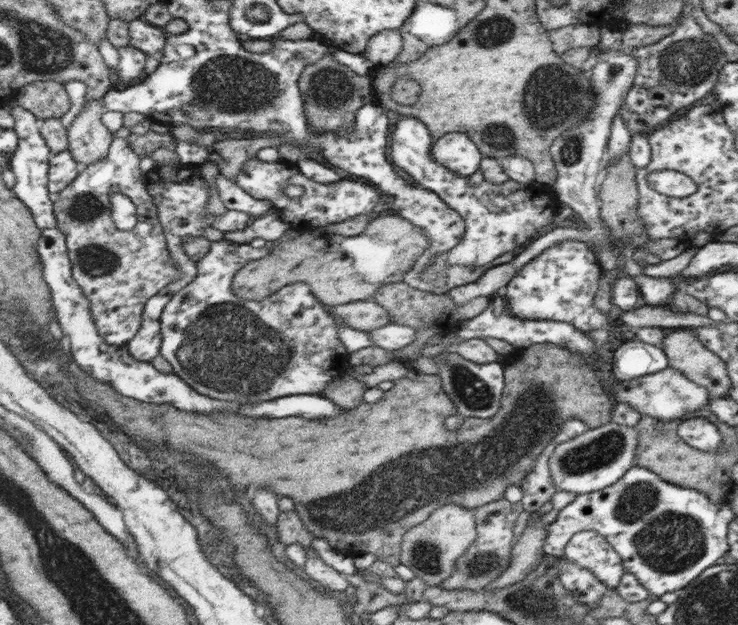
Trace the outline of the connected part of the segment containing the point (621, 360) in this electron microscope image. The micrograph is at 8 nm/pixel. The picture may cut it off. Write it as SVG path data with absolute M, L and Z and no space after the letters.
M637 338L618 347L613 357L613 372L618 381L628 381L664 370L669 360L662 347Z

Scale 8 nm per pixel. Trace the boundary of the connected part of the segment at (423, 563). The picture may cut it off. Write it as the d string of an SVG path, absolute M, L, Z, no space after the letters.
M452 503L444 504L436 509L424 523L404 533L401 544L401 564L408 566L415 576L424 580L427 586L443 584L444 579L454 573L456 560L464 555L477 536L473 509Z

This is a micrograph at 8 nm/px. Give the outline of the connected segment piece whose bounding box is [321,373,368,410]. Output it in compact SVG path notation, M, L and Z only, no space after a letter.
M347 373L332 380L321 393L324 398L330 398L340 408L354 408L362 402L363 395L368 388L360 382L353 380Z

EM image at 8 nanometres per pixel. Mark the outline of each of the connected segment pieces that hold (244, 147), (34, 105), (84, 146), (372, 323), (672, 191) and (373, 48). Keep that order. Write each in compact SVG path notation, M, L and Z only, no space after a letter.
M262 134L257 138L225 139L216 141L207 147L209 161L219 166L219 174L229 180L236 180L244 162L257 158L257 150L285 144L283 138L278 140L276 135Z
M36 81L20 88L13 97L22 108L26 108L39 118L40 122L49 118L61 118L70 108L65 83L58 81Z
M90 99L68 126L70 154L82 167L104 159L110 150L113 137L103 122L105 112L101 99Z
M372 299L340 304L335 308L330 308L328 312L337 314L350 328L360 330L360 332L368 333L391 322L390 313Z
M670 169L652 171L647 176L647 182L657 193L674 198L686 198L697 190L690 176Z
M398 29L378 32L366 48L366 58L375 65L387 65L395 60L403 50L403 39Z

